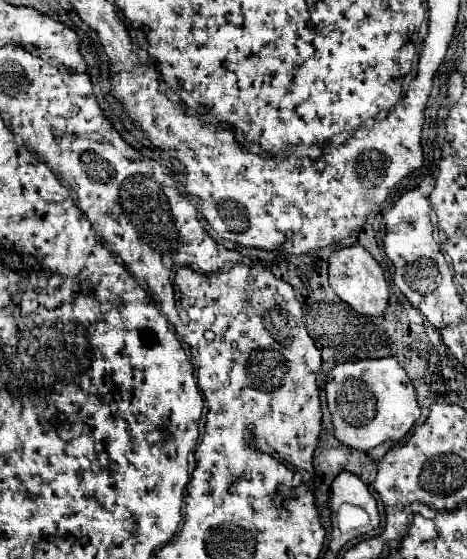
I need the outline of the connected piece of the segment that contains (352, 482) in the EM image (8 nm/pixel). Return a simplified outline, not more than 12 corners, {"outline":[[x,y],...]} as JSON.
{"outline":[[342,471],[330,487],[330,509],[362,507],[378,527],[376,499],[360,477]]}

